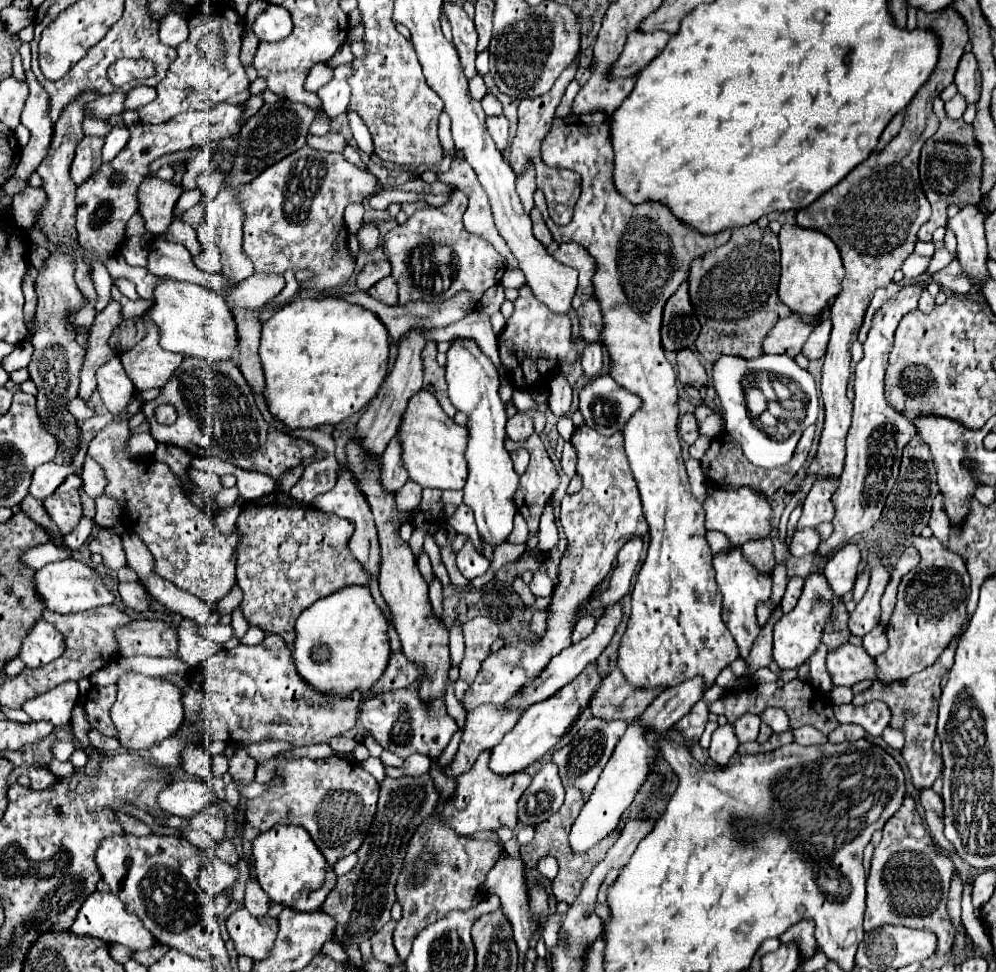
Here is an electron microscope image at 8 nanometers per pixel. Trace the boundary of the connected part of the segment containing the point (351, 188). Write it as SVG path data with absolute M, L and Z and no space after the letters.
M310 147L298 149L290 157L270 165L264 169L250 185L242 185L242 193L238 193L238 201L242 201L242 211L246 213L244 221L244 251L254 263L256 273L278 273L292 269L310 269L314 279L306 283L308 289L330 291L344 285L354 271L354 261L350 261L346 247L346 227L344 227L344 209L350 203L362 203L366 195L370 195L376 187L378 179L372 173L358 169L348 163L342 155L314 151Z

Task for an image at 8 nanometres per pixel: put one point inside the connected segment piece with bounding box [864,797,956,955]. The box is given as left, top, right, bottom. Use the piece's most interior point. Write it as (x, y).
(909, 881)

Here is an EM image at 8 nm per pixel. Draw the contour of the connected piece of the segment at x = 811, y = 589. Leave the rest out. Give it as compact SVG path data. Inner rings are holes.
M808 575L804 581L804 591L798 601L798 605L790 611L784 613L776 625L774 625L774 649L772 657L778 665L778 669L798 669L820 645L822 641L822 631L826 621L830 619L830 609L832 609L832 589L826 583L824 575Z

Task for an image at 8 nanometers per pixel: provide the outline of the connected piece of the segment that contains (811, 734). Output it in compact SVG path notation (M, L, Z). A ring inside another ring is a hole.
M806 725L806 727L796 729L796 731L794 731L794 739L796 739L798 745L822 745L822 743L828 741L826 735L820 733L818 729L814 729L812 725L810 725L810 727Z

